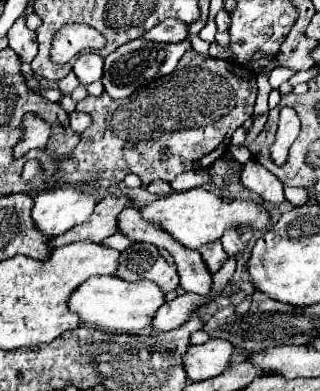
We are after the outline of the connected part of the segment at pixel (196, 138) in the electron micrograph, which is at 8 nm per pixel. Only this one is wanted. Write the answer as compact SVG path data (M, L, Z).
M188 50L188 52L182 56L182 60L178 62L178 68L176 68L174 74L154 80L152 84L148 84L146 88L140 88L138 92L134 92L134 94L132 94L130 98L126 98L126 100L114 100L114 98L110 98L106 92L100 94L100 96L86 96L84 100L80 100L80 102L76 104L76 110L90 114L94 122L92 122L92 126L90 126L88 130L82 132L82 138L80 138L78 146L74 148L72 156L68 156L68 158L64 158L64 160L60 162L60 172L54 174L52 178L48 178L48 184L50 184L52 188L54 188L54 186L60 186L60 184L64 184L64 182L68 182L68 184L88 184L88 186L106 186L106 184L98 184L98 180L108 180L108 182L112 182L112 186L116 186L116 184L122 182L124 176L130 174L130 172L138 174L144 184L150 184L150 182L156 180L156 178L166 180L166 182L172 182L178 174L182 174L182 172L186 172L186 170L194 170L194 160L202 160L206 154L210 154L212 150L216 150L220 144L225 144L227 149L232 132L234 132L240 124L244 124L248 118L252 118L252 106L254 106L254 102L256 102L256 92L258 92L256 80L248 80L248 70L246 70L242 64L228 62L228 60L220 60L220 58L210 58L210 56L204 58L202 54L196 54L194 50Z

